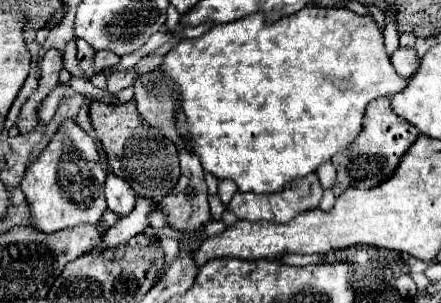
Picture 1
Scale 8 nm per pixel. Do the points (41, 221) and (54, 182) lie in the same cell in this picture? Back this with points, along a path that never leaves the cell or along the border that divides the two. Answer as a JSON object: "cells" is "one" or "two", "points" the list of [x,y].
{"cells":"one","points":[[48,199]]}

